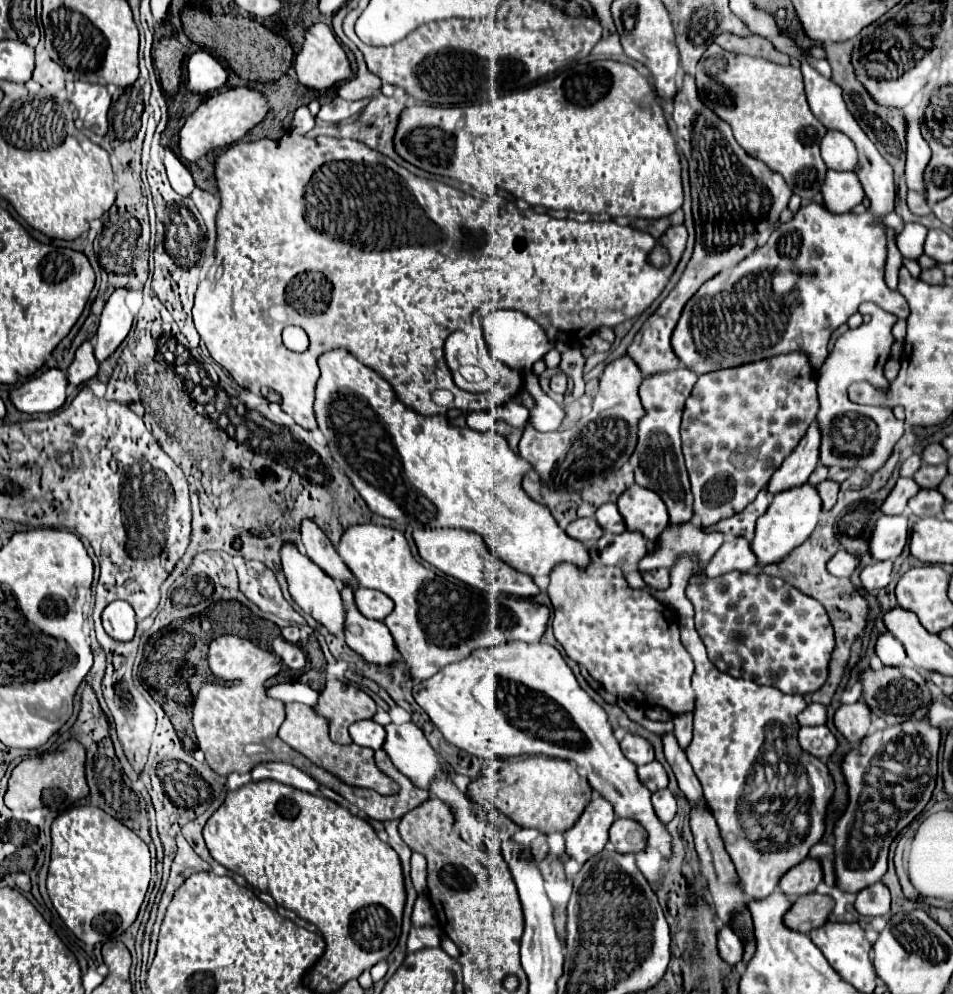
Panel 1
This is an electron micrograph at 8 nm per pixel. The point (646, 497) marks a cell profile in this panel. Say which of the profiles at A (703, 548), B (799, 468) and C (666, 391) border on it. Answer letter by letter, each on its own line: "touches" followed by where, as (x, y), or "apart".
A: touches (662, 532)
B: apart
C: touches (658, 496)

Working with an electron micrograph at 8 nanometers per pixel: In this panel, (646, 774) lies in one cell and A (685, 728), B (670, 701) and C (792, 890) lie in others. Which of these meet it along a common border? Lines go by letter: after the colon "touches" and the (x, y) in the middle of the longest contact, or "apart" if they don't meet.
A: apart
B: apart
C: apart

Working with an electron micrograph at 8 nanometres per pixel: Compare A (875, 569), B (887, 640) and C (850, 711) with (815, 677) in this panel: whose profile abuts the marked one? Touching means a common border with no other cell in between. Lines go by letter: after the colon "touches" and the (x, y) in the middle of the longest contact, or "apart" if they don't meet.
A: apart
B: apart
C: apart

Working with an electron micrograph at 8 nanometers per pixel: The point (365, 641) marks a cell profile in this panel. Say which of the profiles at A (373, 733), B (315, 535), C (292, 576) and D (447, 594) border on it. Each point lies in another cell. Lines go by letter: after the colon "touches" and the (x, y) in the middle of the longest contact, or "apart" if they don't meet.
A: apart
B: touches (348, 584)
C: touches (344, 609)
D: touches (391, 637)

